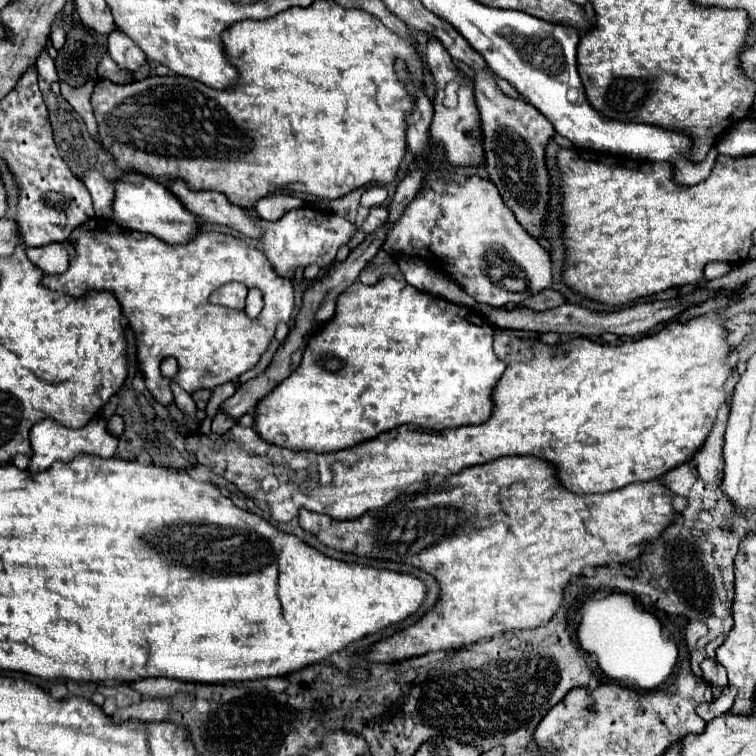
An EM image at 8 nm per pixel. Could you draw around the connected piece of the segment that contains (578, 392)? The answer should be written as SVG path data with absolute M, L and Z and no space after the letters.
M718 313L700 315L700 317L694 317L694 319L686 321L686 323L674 321L666 329L662 329L660 333L648 334L642 339L626 341L626 343L620 343L620 345L602 345L602 343L590 341L586 337L576 337L576 339L570 339L562 345L544 345L536 333L518 331L518 329L498 329L496 337L494 337L494 351L506 363L506 371L500 379L500 389L498 389L498 385L494 389L494 405L496 407L494 407L492 419L486 421L486 423L480 423L480 425L464 425L464 427L444 429L444 431L438 431L438 433L436 431L404 431L402 427L398 427L398 429L392 429L392 431L386 431L386 433L378 435L376 439L372 439L368 443L360 443L358 447L344 449L344 451L338 451L338 453L292 451L292 449L278 447L278 445L272 445L272 443L264 441L252 427L234 425L224 435L214 435L214 433L210 437L200 435L200 439L196 435L188 435L186 437L186 449L196 455L198 465L206 465L216 475L224 475L226 481L234 483L246 497L250 497L254 503L258 503L258 507L262 511L270 513L276 521L282 521L282 523L296 517L300 507L306 507L314 513L324 513L324 515L328 515L332 519L338 519L338 521L358 519L366 511L386 507L388 503L392 503L400 495L414 495L414 493L420 493L422 489L428 489L428 487L440 487L448 477L460 473L462 469L472 467L472 465L482 465L482 463L494 461L494 459L504 457L504 455L536 455L536 457L548 459L558 467L558 477L562 479L562 485L566 485L570 491L574 491L574 493L602 493L602 491L614 491L618 487L626 487L634 481L658 479L658 477L666 475L670 469L688 461L706 443L706 439L708 439L708 435L710 435L710 431L716 423L718 409L722 405L726 405L728 393L724 389L724 383L734 373L734 367L728 363L728 357L732 353L732 347L728 343L728 329L724 325L724 317L718 315Z

